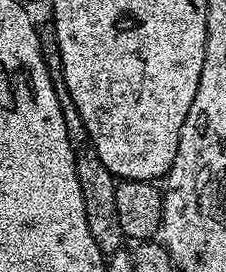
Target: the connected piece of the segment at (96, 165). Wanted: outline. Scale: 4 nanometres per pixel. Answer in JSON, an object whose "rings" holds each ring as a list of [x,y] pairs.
{"rings":[[[51,19],[41,20],[38,25],[40,34],[40,50],[42,59],[46,63],[46,71],[50,75],[50,83],[54,83],[54,95],[58,95],[58,103],[62,106],[62,119],[66,123],[68,137],[72,141],[72,148],[76,150],[76,174],[78,175],[78,187],[82,187],[82,199],[86,203],[86,224],[90,227],[90,236],[94,243],[106,255],[111,255],[125,244],[126,238],[122,231],[122,223],[118,223],[118,206],[114,195],[118,178],[108,170],[106,163],[98,159],[96,149],[88,139],[88,132],[82,123],[82,115],[78,115],[78,107],[70,99],[70,87],[66,87],[66,75],[62,67],[62,55],[56,38],[56,24]]]}

